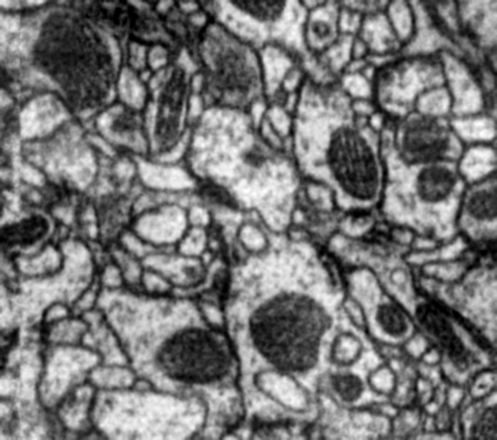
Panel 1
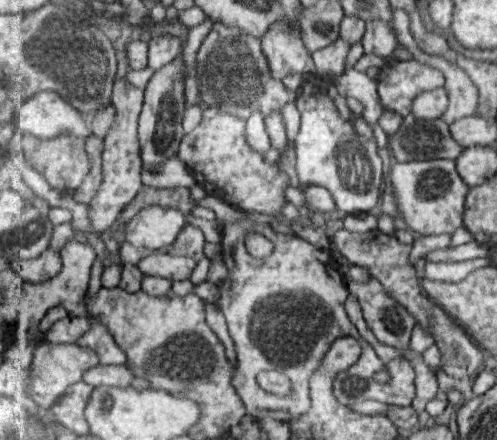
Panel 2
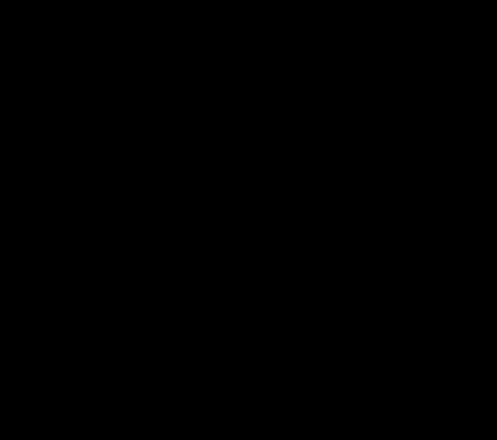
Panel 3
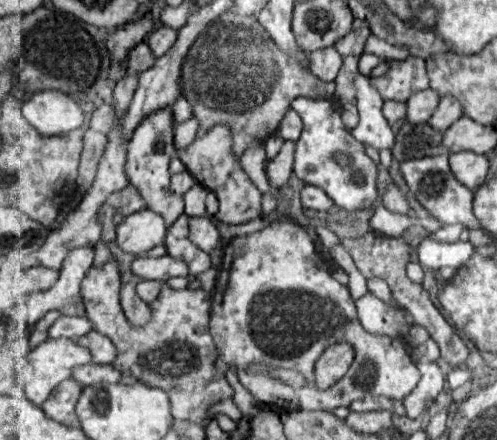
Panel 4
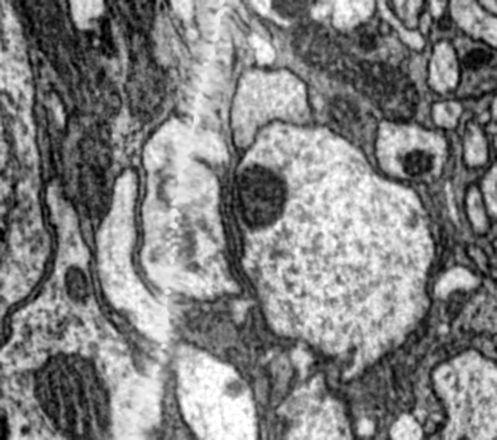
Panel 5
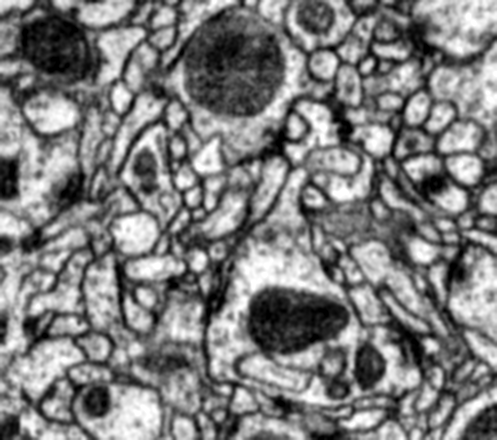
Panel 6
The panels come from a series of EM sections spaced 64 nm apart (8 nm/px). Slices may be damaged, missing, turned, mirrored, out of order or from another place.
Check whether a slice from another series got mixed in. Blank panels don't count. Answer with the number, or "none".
5

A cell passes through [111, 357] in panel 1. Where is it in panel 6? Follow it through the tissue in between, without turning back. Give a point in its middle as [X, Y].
[98, 347]

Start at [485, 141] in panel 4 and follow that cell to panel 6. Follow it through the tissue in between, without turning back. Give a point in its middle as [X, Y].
[462, 137]

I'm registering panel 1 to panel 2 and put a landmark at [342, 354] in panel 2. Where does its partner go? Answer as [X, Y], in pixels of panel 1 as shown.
[342, 354]

